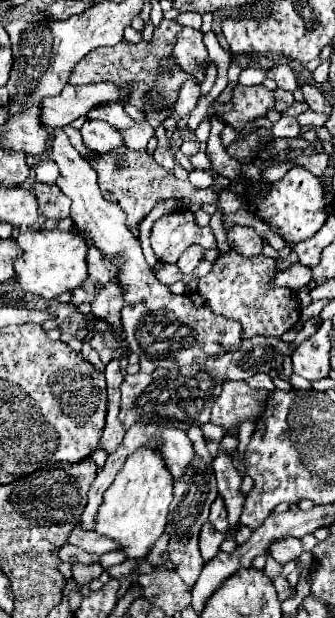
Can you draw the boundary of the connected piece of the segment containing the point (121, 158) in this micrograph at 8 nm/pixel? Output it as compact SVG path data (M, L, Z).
M71 125L65 127L65 133L71 135L71 143L73 147L83 155L83 157L99 157L99 159L93 159L91 161L92 167L96 170L98 175L98 185L103 191L103 197L111 203L117 203L125 215L127 215L127 225L133 227L137 223L141 223L147 213L155 207L157 201L163 201L163 199L190 199L191 202L200 204L214 204L223 211L223 213L235 213L239 209L243 209L247 205L245 197L229 191L229 189L223 189L223 193L219 195L219 199L215 197L212 187L199 189L193 187L189 181L181 181L173 175L173 171L167 171L163 169L155 159L153 155L149 155L145 149L141 151L133 151L129 149L127 145L121 145L121 149L113 149L109 153L93 153L89 147L83 145L81 141L81 133L77 129L73 129Z

